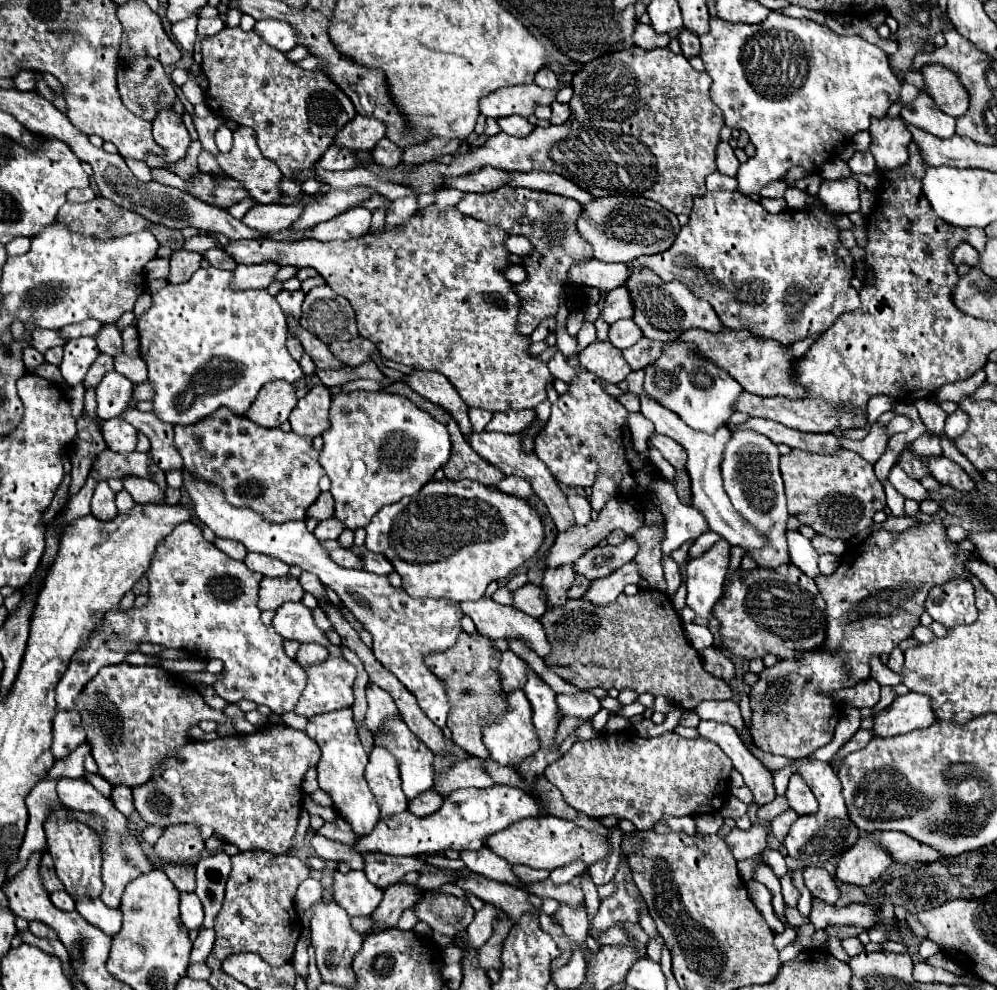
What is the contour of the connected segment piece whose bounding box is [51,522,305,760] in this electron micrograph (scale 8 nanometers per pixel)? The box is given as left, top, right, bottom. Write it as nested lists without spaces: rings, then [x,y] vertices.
[[[181,522],[175,526],[175,530],[157,546],[151,566],[149,566],[149,602],[143,608],[113,608],[105,614],[103,622],[93,630],[89,636],[87,646],[79,648],[65,674],[57,682],[55,688],[55,700],[57,700],[57,712],[53,718],[53,746],[51,752],[55,760],[67,758],[77,746],[85,744],[85,730],[81,726],[81,716],[75,710],[73,700],[79,696],[79,690],[103,668],[111,664],[125,662],[125,658],[131,652],[139,650],[139,644],[151,642],[161,644],[165,648],[179,648],[185,650],[193,658],[219,658],[223,660],[225,668],[221,672],[221,678],[215,682],[215,692],[227,700],[253,700],[257,704],[269,706],[275,714],[291,712],[297,704],[297,698],[301,696],[305,688],[305,670],[297,666],[295,660],[291,660],[283,650],[283,638],[275,632],[275,628],[267,628],[261,622],[261,610],[257,608],[257,592],[259,582],[263,574],[257,574],[249,570],[243,562],[231,560],[227,554],[223,554],[215,544],[207,542],[201,534],[201,530],[191,522]]]

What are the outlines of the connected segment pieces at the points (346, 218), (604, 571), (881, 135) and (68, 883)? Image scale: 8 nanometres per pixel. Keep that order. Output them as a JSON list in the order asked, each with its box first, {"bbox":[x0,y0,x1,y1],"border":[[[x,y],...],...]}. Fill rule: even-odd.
[{"bbox":[305,208,371,240],"border":[[[353,208],[345,214],[339,214],[337,218],[329,222],[321,222],[321,226],[315,226],[305,234],[305,238],[315,240],[349,240],[365,236],[371,228],[371,210],[365,208]]]},{"bbox":[575,536,639,580],"border":[[[627,536],[625,542],[619,546],[611,544],[597,544],[591,548],[585,556],[581,556],[575,562],[575,572],[587,576],[589,580],[603,578],[615,570],[619,570],[623,564],[631,562],[639,550],[639,544],[633,536]]]},{"bbox":[869,116,911,172],"border":[[[885,116],[873,120],[869,134],[871,134],[869,152],[873,154],[877,168],[881,172],[895,170],[909,160],[907,146],[911,144],[911,132],[905,128],[903,118]]]},{"bbox":[45,806,103,898],"border":[[[65,806],[51,812],[49,820],[45,822],[45,832],[49,842],[49,854],[53,856],[57,876],[63,882],[67,894],[71,894],[71,898],[79,898],[79,896],[99,898],[103,890],[103,882],[101,882],[101,848],[97,834],[87,824],[75,820],[71,822],[67,818]]]}]

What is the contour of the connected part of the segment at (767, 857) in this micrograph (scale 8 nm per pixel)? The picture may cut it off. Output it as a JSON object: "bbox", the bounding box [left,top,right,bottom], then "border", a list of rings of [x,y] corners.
{"bbox":[761,848,787,878],"border":[[[765,848],[763,852],[761,852],[761,856],[763,856],[763,860],[773,868],[773,872],[777,874],[777,878],[781,878],[781,874],[785,874],[787,872],[787,866],[785,866],[785,858],[783,858],[783,854],[779,852],[779,850],[771,850],[771,848]]]}

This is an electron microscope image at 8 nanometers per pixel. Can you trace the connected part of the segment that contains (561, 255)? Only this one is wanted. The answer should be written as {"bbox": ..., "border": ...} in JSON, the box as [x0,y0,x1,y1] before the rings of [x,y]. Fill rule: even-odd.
{"bbox":[457,186,593,336],"border":[[[501,186],[499,190],[483,194],[465,194],[465,198],[457,204],[457,210],[477,220],[493,222],[509,234],[527,236],[535,246],[535,252],[523,258],[523,266],[529,272],[529,278],[523,284],[515,284],[515,290],[521,296],[521,312],[519,312],[521,334],[529,336],[543,318],[557,314],[559,294],[561,296],[565,294],[565,300],[569,306],[573,306],[573,310],[585,308],[585,296],[581,288],[573,286],[567,278],[567,270],[571,264],[593,258],[591,246],[577,234],[575,228],[575,220],[583,210],[577,200],[551,192]]]}

